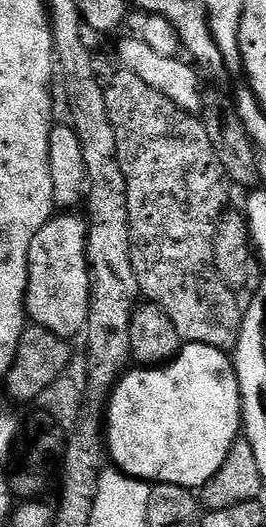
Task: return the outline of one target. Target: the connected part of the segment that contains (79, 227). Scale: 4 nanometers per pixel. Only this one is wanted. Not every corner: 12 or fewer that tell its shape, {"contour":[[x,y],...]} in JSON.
{"contour":[[87,221],[32,238],[26,314],[73,341],[90,313]]}

